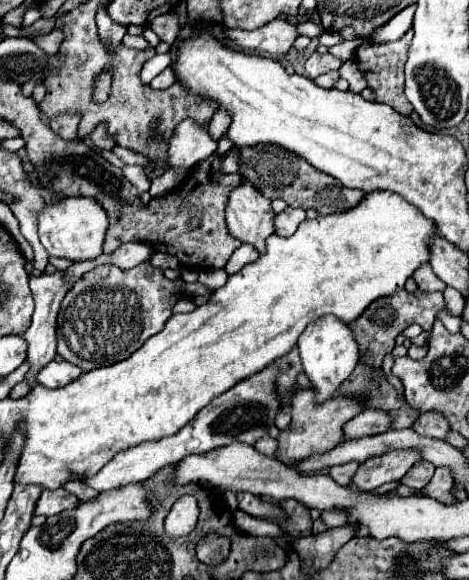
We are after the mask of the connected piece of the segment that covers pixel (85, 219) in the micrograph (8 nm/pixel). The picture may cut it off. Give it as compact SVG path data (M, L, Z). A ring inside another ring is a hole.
M74 197L74 199L62 199L56 205L46 205L44 211L38 215L38 235L42 245L46 247L48 255L70 259L74 263L78 261L92 261L104 251L104 239L108 233L108 215L94 199Z

